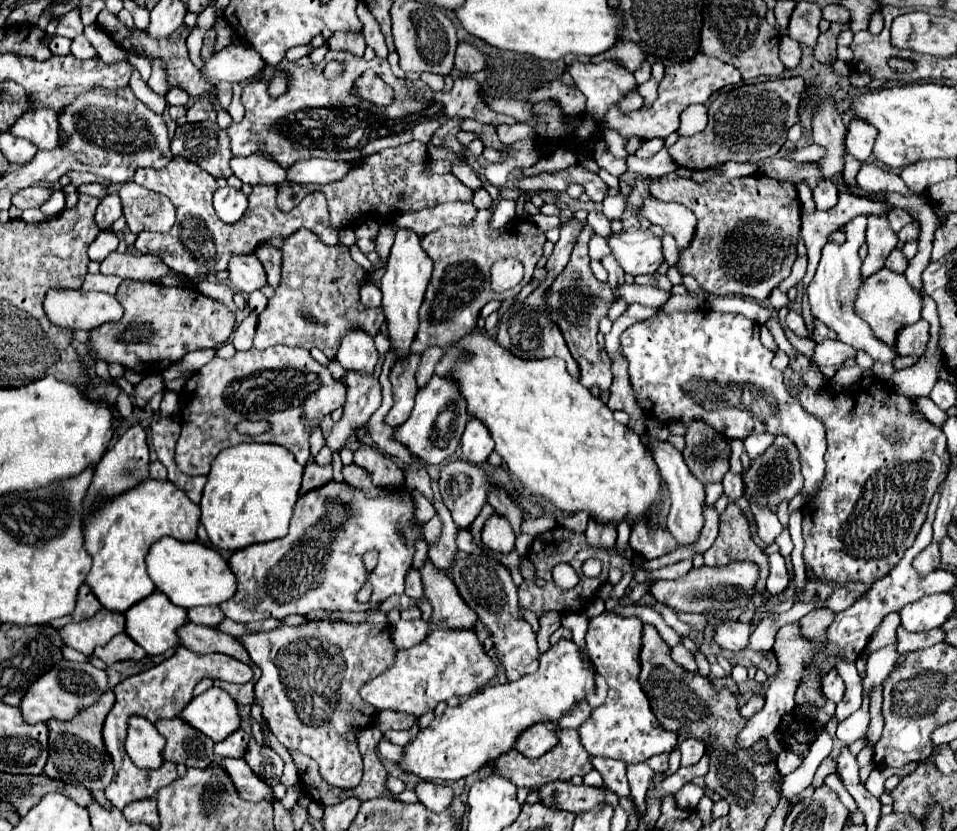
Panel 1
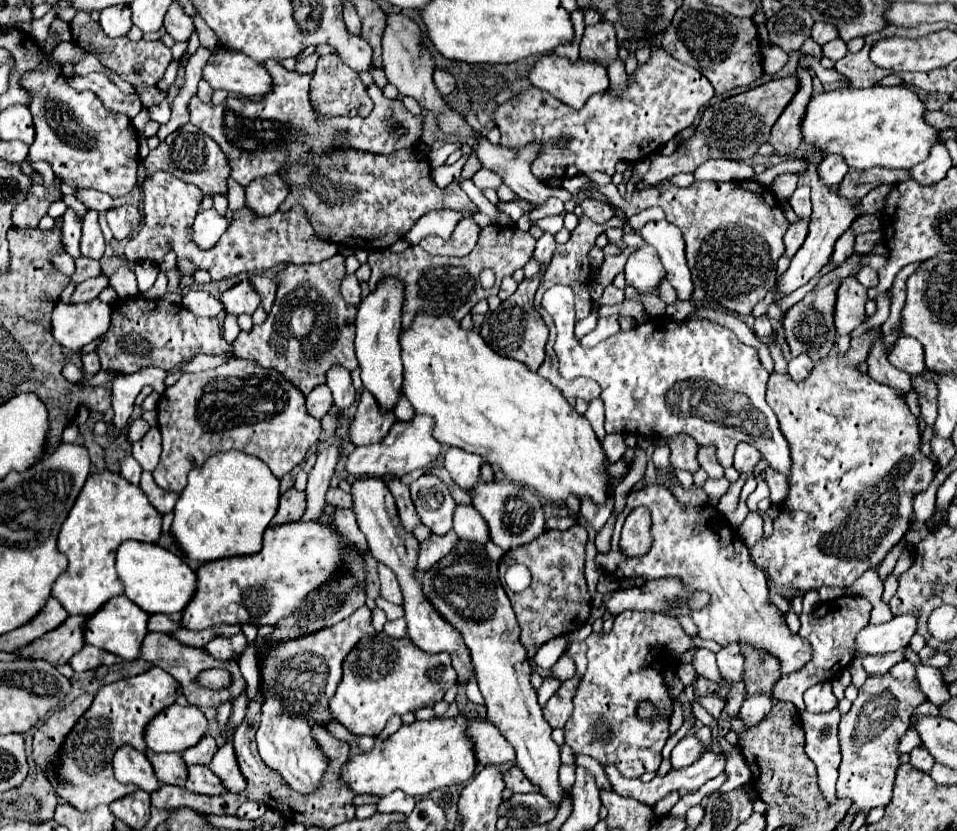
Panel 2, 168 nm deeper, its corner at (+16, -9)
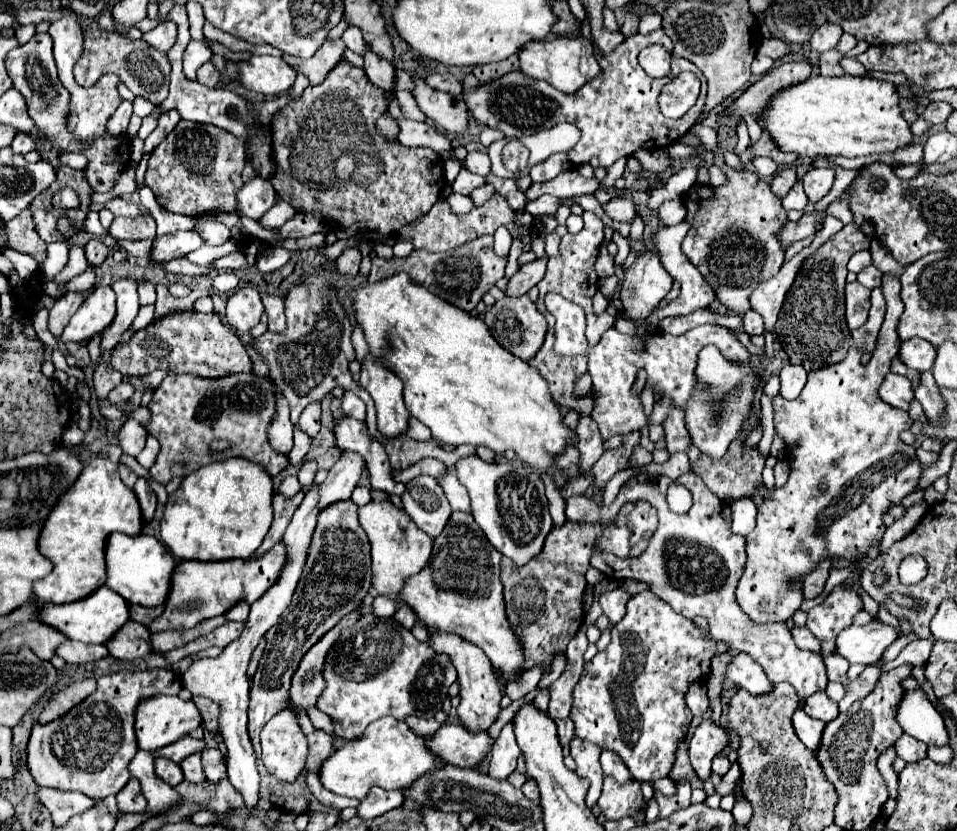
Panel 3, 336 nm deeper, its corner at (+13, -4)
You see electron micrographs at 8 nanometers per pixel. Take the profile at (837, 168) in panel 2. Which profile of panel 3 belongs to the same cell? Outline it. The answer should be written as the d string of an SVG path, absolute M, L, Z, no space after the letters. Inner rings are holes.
M819 166L803 176L803 186L809 202L819 202L831 188L835 172L829 166Z

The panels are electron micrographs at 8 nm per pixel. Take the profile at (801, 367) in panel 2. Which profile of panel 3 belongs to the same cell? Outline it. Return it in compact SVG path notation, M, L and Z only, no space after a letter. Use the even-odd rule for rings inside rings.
M787 364L779 372L779 380L781 380L781 396L787 400L795 400L807 382L807 372L803 366Z

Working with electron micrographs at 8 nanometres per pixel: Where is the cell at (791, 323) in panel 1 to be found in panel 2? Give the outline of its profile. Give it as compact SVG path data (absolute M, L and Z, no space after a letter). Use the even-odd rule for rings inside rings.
M762 315L762 317L756 319L756 323L754 323L754 333L756 333L760 339L762 339L762 337L768 337L768 335L772 333L772 325L770 325L770 321L768 321L766 315Z

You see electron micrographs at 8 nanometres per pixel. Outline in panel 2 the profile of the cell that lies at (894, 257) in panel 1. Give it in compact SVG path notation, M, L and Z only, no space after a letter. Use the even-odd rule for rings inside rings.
M864 265L864 267L860 267L860 271L858 271L858 281L864 285L864 287L876 287L876 283L878 283L878 273L872 269L872 267L868 267L868 265Z

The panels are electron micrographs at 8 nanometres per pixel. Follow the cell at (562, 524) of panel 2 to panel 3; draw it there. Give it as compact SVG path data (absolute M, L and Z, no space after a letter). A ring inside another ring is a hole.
M681 474L677 478L683 486L687 486L693 494L693 506L687 514L675 514L669 510L665 502L665 494L669 488L667 476L655 476L649 482L641 484L635 476L631 476L619 490L615 502L611 506L599 504L591 496L571 496L567 500L567 520L574 522L611 522L611 518L619 512L625 502L647 500L659 514L657 530L653 532L647 550L637 558L615 558L613 554L595 554L591 566L603 572L607 578L631 578L637 582L649 584L651 592L661 600L671 604L677 614L685 618L703 616L709 622L709 632L715 640L727 642L731 648L737 648L749 654L757 664L763 666L769 682L789 682L799 696L807 698L827 686L825 664L819 654L797 648L791 632L783 622L777 624L757 624L743 614L735 600L735 586L743 572L743 562L747 562L745 554L745 536L731 534L731 508L723 504L705 482L693 474Z

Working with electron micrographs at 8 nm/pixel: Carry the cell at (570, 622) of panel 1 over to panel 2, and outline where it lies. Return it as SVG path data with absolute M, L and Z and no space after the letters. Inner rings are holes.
M584 641L570 643L564 653L574 659L574 663L576 663L576 675L584 675L584 671L586 671L586 645L584 645Z

